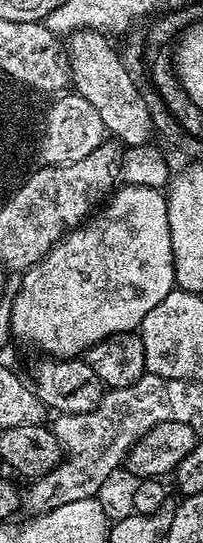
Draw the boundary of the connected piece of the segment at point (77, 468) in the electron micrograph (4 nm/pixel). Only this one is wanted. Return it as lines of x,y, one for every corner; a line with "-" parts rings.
146,373
128,386
107,389
98,407
86,413
58,414
52,429
60,442
66,459
47,475
35,479
23,501
31,515
46,513
59,503
97,497
114,470
125,463
126,455
147,433
146,431

